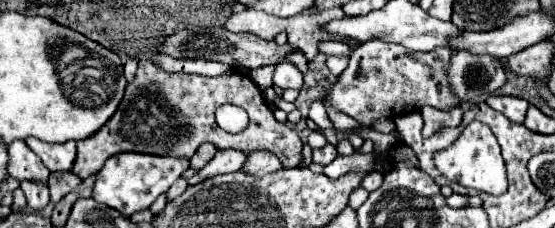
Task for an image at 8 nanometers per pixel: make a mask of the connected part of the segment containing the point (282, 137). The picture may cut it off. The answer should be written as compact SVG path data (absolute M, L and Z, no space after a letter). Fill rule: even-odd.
M141 58L137 76L131 84L127 84L125 96L117 112L109 118L109 124L89 136L89 140L77 142L77 160L71 172L85 180L87 176L99 172L105 160L117 152L145 152L191 158L203 142L211 142L219 150L269 150L281 160L283 168L299 166L303 146L295 130L275 120L271 106L263 98L263 92L247 74L237 70L229 70L215 78L185 72L173 74L159 70L149 58ZM221 104L235 104L245 108L251 116L249 126L239 134L227 134L221 130L215 122L215 110Z

